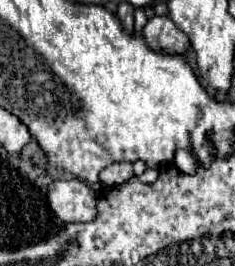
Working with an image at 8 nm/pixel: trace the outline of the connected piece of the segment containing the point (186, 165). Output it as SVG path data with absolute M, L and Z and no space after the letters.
M175 151L175 167L183 173L195 173L195 159L187 151Z

